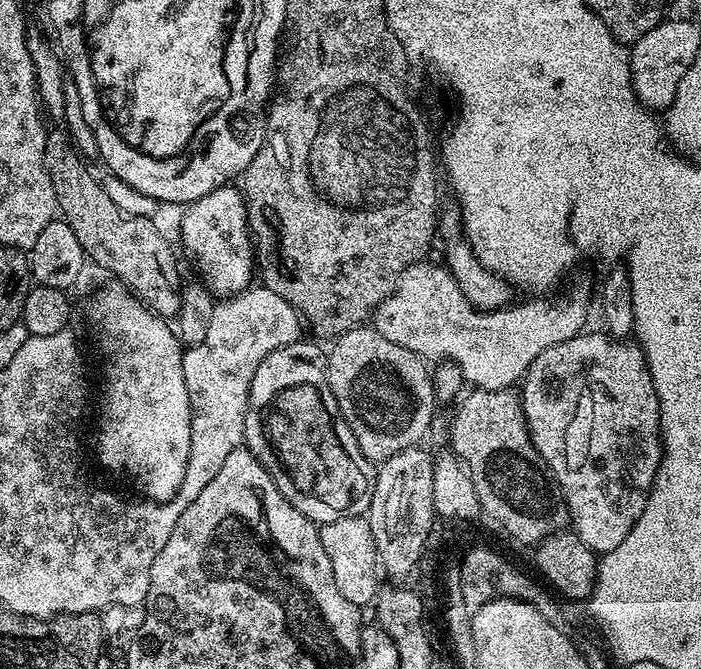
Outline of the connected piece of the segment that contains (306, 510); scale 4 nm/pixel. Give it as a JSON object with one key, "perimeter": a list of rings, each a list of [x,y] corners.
{"perimeter":[[[304,343],[275,348],[258,366],[248,391],[244,444],[256,455],[258,462],[266,466],[285,498],[319,526],[338,522],[338,518],[364,516],[376,489],[377,469],[373,461],[362,454],[350,426],[346,426],[346,418],[342,418],[342,410],[338,410],[338,402],[328,385],[325,353]]]}

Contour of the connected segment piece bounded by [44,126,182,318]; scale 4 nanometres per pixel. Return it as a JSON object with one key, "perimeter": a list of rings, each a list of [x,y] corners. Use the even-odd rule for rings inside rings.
{"perimeter":[[[64,126],[49,127],[44,137],[44,165],[54,186],[59,215],[68,223],[70,230],[74,230],[78,242],[82,242],[85,257],[91,263],[93,260],[98,267],[113,272],[116,275],[113,277],[139,296],[156,315],[165,318],[179,317],[182,283],[180,284],[180,268],[176,265],[176,252],[172,249],[171,242],[160,233],[155,219],[126,214],[126,210],[118,210],[118,206],[114,206],[114,202],[110,199],[110,194],[106,194],[103,183],[99,179],[96,181],[83,163],[85,161],[73,144],[67,129]]]}

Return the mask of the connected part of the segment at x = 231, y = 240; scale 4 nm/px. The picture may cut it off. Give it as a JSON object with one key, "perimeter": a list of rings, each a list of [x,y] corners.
{"perimeter":[[[232,187],[216,188],[210,194],[193,200],[191,204],[183,209],[184,217],[180,220],[180,240],[184,243],[189,258],[196,263],[196,268],[200,271],[199,283],[216,298],[238,296],[254,280],[254,245],[252,234],[248,231],[248,209],[241,189]]]}

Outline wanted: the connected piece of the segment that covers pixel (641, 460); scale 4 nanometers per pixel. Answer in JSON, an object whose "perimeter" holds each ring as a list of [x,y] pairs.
{"perimeter":[[[588,330],[566,342],[558,342],[558,346],[550,346],[550,350],[542,350],[542,354],[538,354],[538,358],[534,358],[534,362],[528,368],[527,376],[522,381],[524,417],[528,420],[528,432],[532,436],[534,446],[540,452],[541,458],[548,464],[548,468],[552,471],[552,477],[560,485],[562,494],[566,498],[571,527],[580,540],[586,542],[586,546],[590,546],[590,550],[597,554],[613,552],[622,542],[622,538],[626,538],[626,534],[630,534],[634,522],[644,513],[648,494],[656,480],[656,471],[660,469],[660,458],[664,454],[664,445],[660,443],[658,394],[654,390],[654,382],[648,372],[648,363],[644,360],[644,351],[635,342],[629,342],[624,338],[613,338],[603,331],[600,332]]]}

